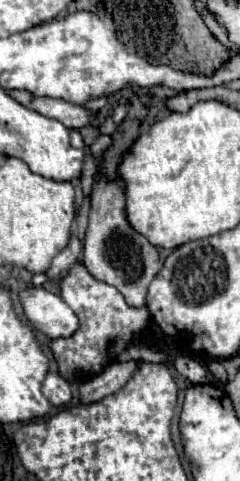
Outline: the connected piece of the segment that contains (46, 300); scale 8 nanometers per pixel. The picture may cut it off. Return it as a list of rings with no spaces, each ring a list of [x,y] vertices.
[[[26,288],[18,298],[32,326],[48,338],[72,336],[76,332],[78,318],[58,294],[44,288]]]

